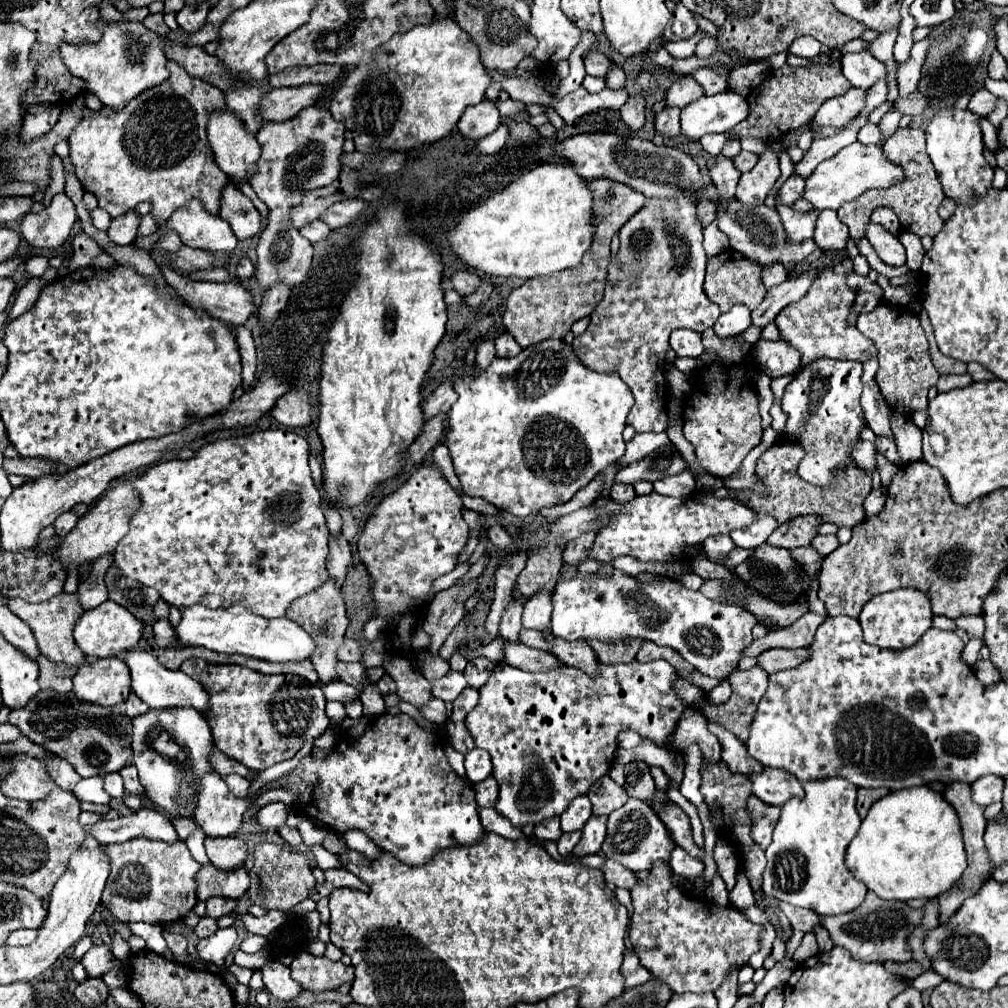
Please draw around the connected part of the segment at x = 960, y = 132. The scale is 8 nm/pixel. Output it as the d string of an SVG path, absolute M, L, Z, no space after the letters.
M943 108L927 124L927 154L935 166L939 182L943 184L945 196L953 198L957 204L971 204L973 196L987 194L987 188L993 180L993 168L983 156L983 134L981 134L981 116L961 108Z

